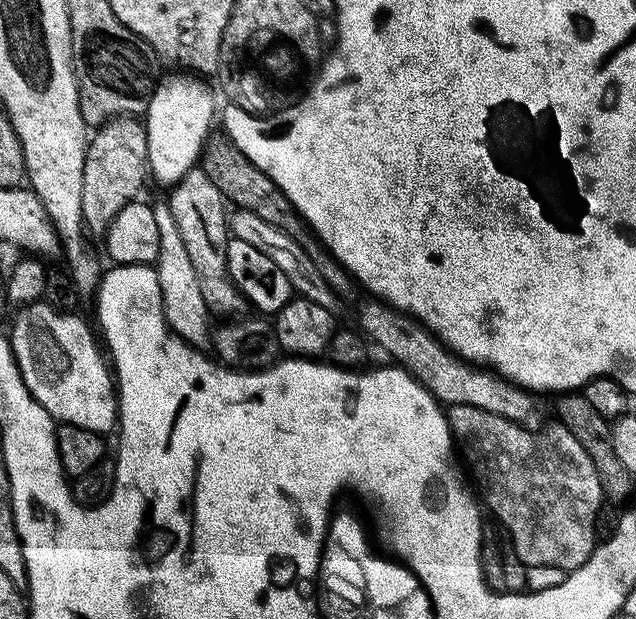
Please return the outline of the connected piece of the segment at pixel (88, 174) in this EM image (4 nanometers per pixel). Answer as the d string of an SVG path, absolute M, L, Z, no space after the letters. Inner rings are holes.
M117 118L91 137L83 162L82 200L84 218L87 223L107 224L141 193L142 184L148 174L146 134L143 123L136 118Z

